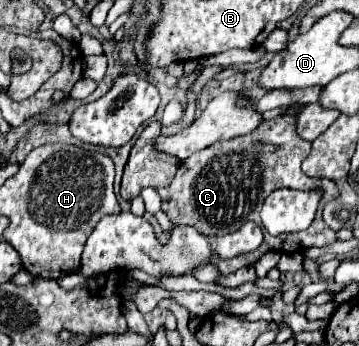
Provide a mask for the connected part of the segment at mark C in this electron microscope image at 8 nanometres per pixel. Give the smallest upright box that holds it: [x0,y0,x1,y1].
[157,105,339,235]

